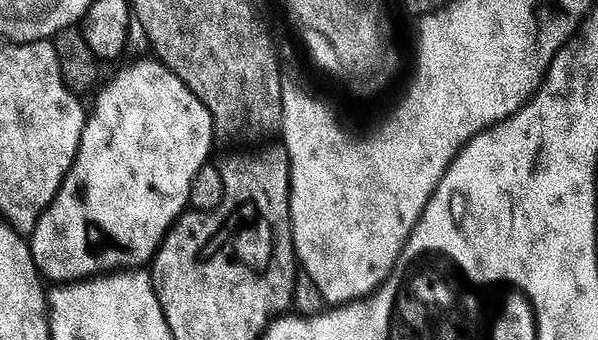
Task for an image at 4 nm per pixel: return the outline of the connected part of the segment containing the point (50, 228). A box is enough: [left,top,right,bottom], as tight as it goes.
[30,60,217,284]

